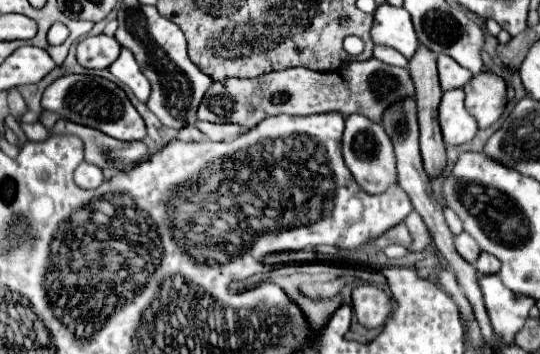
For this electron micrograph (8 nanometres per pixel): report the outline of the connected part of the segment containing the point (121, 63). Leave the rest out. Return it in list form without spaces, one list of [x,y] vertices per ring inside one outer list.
[[[122,49],[120,57],[108,67],[108,71],[110,71],[114,77],[118,77],[122,83],[126,83],[126,85],[132,89],[132,93],[134,93],[142,103],[146,103],[146,99],[148,99],[148,95],[150,95],[150,83],[148,83],[148,79],[140,73],[138,63],[136,63],[134,55],[132,55],[128,49]]]

